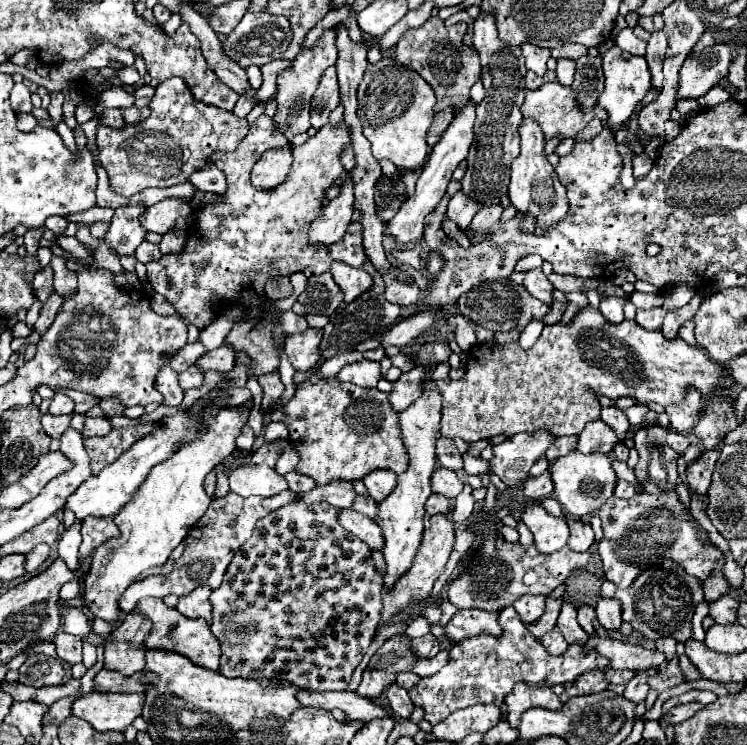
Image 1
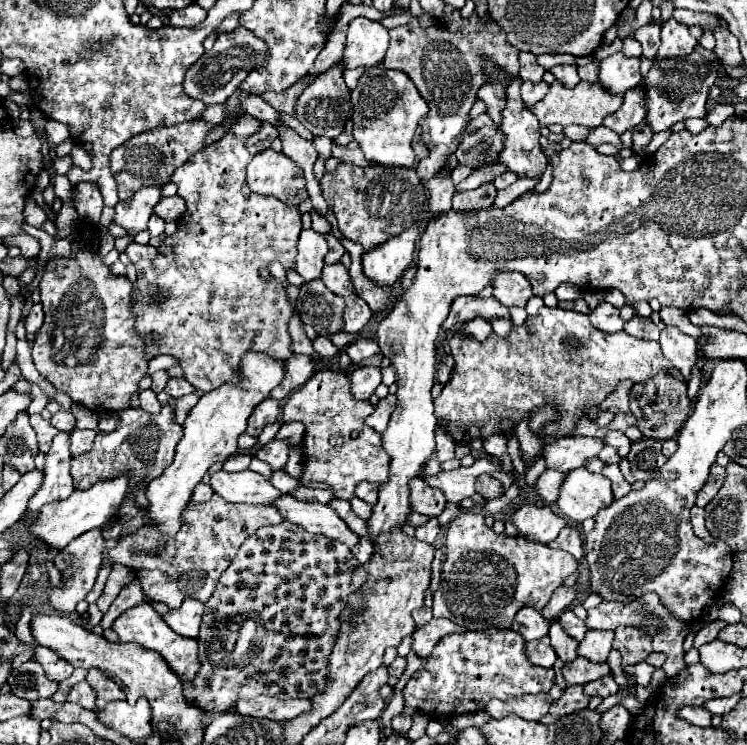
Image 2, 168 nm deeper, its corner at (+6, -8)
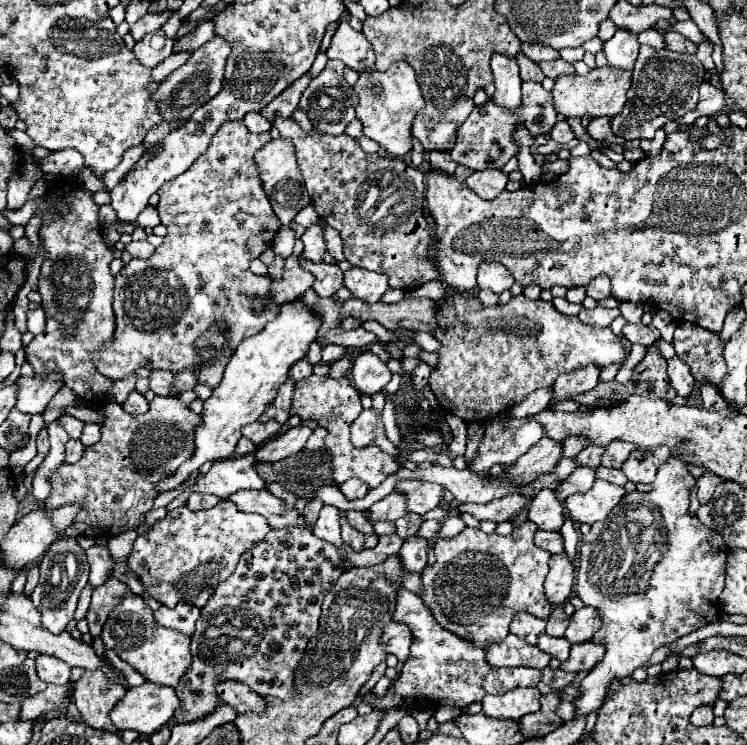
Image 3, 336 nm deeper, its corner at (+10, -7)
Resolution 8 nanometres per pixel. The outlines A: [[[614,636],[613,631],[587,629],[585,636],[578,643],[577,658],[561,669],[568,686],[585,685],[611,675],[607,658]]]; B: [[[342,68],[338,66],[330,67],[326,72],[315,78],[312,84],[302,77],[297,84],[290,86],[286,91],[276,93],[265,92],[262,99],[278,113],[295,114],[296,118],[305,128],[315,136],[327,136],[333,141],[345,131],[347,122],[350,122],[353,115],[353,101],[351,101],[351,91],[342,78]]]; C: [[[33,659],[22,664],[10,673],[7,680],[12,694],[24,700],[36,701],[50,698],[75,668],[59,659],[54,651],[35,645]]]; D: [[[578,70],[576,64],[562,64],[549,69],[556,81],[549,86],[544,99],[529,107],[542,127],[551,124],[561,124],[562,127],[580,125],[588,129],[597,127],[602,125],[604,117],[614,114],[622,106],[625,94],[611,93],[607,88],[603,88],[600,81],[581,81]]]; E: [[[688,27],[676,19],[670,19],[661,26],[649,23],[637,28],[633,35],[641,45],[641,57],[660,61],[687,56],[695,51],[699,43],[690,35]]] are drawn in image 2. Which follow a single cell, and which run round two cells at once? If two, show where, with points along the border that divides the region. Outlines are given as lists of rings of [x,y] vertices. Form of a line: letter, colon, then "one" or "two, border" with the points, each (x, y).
A: two, border (577, 657), (581, 656), (591, 662), (606, 663)
B: two, border (309, 84), (297, 97), (295, 113)
C: two, border (33, 659), (41, 666), (44, 675), (58, 685)
D: two, border (556, 80), (566, 87), (572, 87), (581, 81)
E: two, border (661, 26), (660, 44), (656, 52), (657, 58)

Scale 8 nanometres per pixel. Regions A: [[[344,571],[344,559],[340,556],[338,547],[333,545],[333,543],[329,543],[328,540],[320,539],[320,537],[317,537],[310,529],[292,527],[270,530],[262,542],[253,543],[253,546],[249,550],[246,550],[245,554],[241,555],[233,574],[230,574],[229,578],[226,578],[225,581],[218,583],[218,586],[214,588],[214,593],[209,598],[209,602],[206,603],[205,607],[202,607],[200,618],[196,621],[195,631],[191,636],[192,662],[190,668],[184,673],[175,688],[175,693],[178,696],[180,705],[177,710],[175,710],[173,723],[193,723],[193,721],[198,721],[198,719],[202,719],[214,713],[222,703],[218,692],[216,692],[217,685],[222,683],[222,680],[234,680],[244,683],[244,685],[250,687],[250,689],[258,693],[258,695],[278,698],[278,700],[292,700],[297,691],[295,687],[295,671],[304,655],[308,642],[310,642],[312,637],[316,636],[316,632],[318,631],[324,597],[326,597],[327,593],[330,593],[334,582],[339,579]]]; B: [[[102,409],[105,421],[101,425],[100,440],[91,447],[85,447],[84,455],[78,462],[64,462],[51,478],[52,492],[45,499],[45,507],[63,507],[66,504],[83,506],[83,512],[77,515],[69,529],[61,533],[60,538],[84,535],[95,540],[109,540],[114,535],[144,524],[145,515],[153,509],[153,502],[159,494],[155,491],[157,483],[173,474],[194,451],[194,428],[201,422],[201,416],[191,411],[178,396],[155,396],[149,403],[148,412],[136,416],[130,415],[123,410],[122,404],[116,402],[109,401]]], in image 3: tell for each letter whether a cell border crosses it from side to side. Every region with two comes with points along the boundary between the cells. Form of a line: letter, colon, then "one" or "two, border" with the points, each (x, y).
A: one
B: one

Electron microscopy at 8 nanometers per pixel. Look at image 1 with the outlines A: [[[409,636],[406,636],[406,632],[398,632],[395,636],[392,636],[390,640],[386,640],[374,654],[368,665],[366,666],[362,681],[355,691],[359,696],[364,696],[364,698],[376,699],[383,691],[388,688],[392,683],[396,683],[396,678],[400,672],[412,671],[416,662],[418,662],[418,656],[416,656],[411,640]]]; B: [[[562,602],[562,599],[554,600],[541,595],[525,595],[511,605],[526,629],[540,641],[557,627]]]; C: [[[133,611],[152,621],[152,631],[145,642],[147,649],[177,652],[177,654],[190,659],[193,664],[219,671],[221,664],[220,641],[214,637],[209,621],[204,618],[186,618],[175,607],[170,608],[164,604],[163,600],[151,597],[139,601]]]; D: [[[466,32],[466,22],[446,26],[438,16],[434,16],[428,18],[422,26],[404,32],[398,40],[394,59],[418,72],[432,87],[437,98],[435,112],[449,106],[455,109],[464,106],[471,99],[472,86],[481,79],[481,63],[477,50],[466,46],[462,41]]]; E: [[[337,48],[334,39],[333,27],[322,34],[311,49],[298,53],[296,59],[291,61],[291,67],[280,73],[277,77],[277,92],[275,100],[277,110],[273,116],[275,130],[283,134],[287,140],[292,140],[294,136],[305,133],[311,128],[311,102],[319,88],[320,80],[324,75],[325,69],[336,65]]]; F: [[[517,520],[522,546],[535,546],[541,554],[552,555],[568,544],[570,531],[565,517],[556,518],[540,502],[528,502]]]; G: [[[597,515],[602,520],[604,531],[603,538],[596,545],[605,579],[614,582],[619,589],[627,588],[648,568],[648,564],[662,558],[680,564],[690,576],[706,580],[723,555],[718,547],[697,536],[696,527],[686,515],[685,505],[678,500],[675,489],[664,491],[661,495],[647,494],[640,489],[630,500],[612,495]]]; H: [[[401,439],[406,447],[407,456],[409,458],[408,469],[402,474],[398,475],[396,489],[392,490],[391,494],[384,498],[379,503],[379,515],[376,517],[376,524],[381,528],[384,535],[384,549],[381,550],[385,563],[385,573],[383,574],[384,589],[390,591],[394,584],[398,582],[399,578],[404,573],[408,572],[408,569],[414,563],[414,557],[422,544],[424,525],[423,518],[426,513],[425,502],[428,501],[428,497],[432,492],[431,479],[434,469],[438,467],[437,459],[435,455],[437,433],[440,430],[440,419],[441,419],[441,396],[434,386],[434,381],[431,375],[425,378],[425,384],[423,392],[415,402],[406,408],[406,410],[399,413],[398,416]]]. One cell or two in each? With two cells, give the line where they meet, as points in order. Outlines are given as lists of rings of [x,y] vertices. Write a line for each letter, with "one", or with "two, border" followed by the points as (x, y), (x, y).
A: one
B: two, border (547, 598), (541, 614), (534, 621), (525, 624)
C: one
D: one
E: one
F: two, border (521, 518), (521, 521), (533, 536), (534, 544)
G: one
H: one

